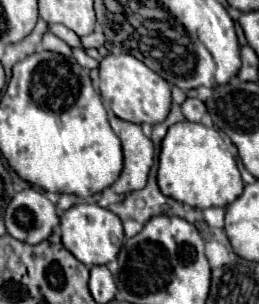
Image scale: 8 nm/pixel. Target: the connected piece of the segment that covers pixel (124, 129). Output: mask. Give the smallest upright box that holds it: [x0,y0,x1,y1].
[110,116,154,194]

